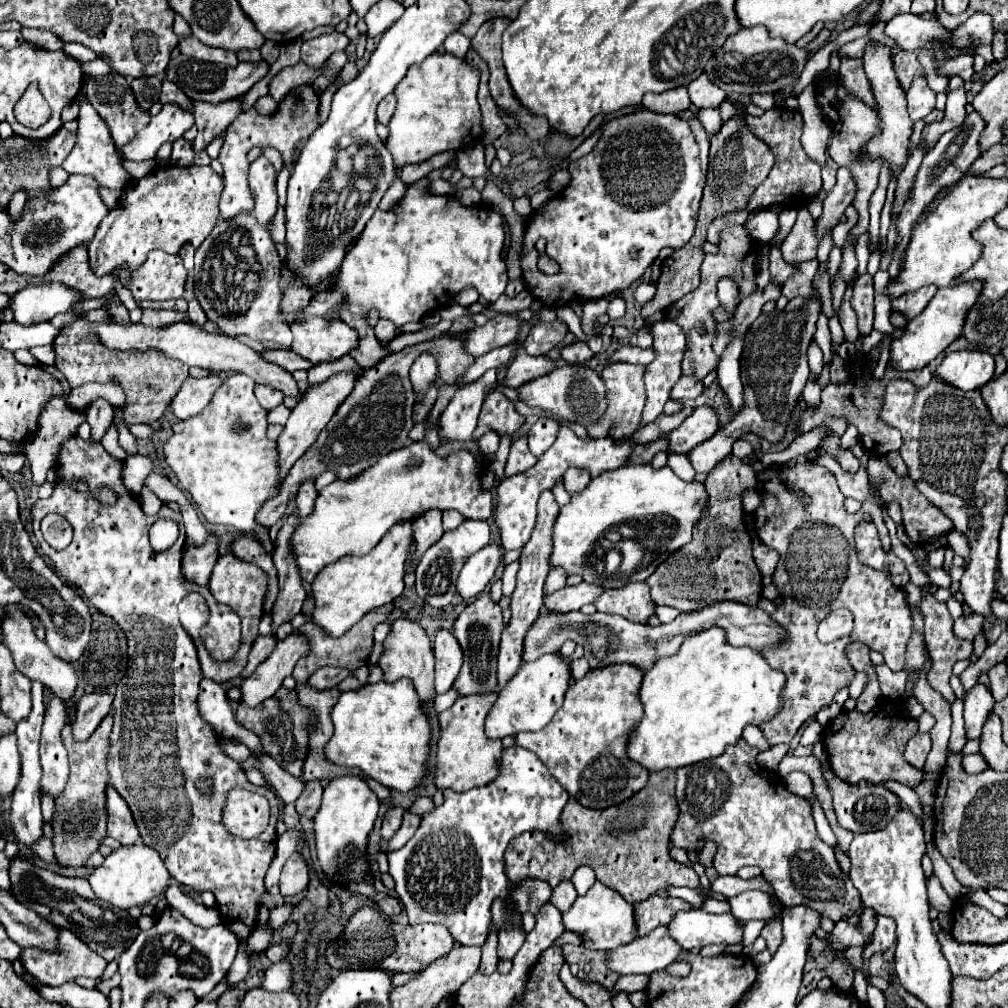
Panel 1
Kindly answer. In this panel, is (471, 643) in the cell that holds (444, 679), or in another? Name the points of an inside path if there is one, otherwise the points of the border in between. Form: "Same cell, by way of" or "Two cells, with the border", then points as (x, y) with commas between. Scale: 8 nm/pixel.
Two cells, with the border (451, 628), (456, 640), (458, 640), (458, 644), (460, 644), (463, 650), (463, 666), (458, 677), (454, 680), (453, 687)

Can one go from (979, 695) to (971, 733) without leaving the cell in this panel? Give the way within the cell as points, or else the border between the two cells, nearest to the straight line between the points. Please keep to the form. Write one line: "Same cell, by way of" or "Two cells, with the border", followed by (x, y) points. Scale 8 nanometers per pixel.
Same cell, by way of (978, 714)

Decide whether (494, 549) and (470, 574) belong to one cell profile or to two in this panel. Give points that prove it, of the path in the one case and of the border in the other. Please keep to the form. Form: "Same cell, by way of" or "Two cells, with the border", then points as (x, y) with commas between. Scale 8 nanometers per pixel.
Same cell, by way of (480, 559)

